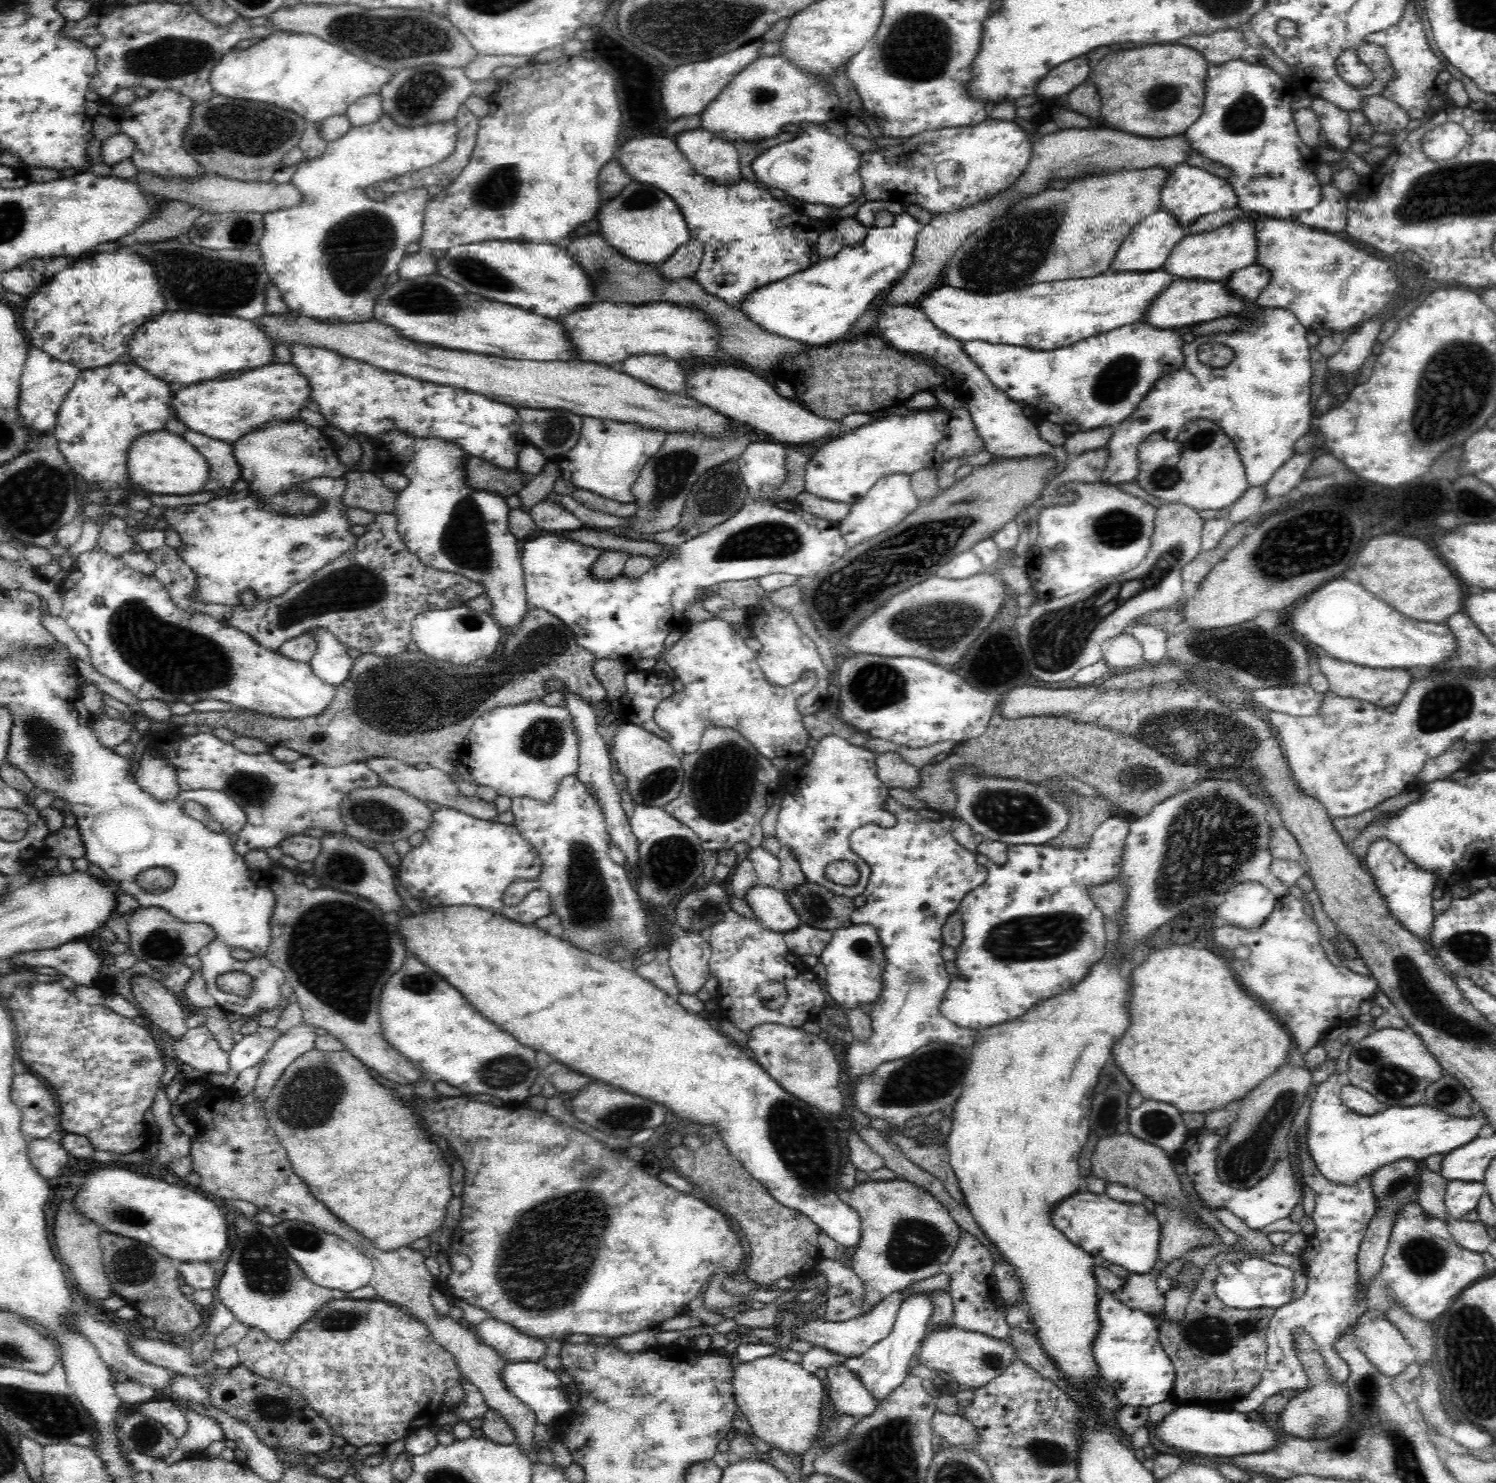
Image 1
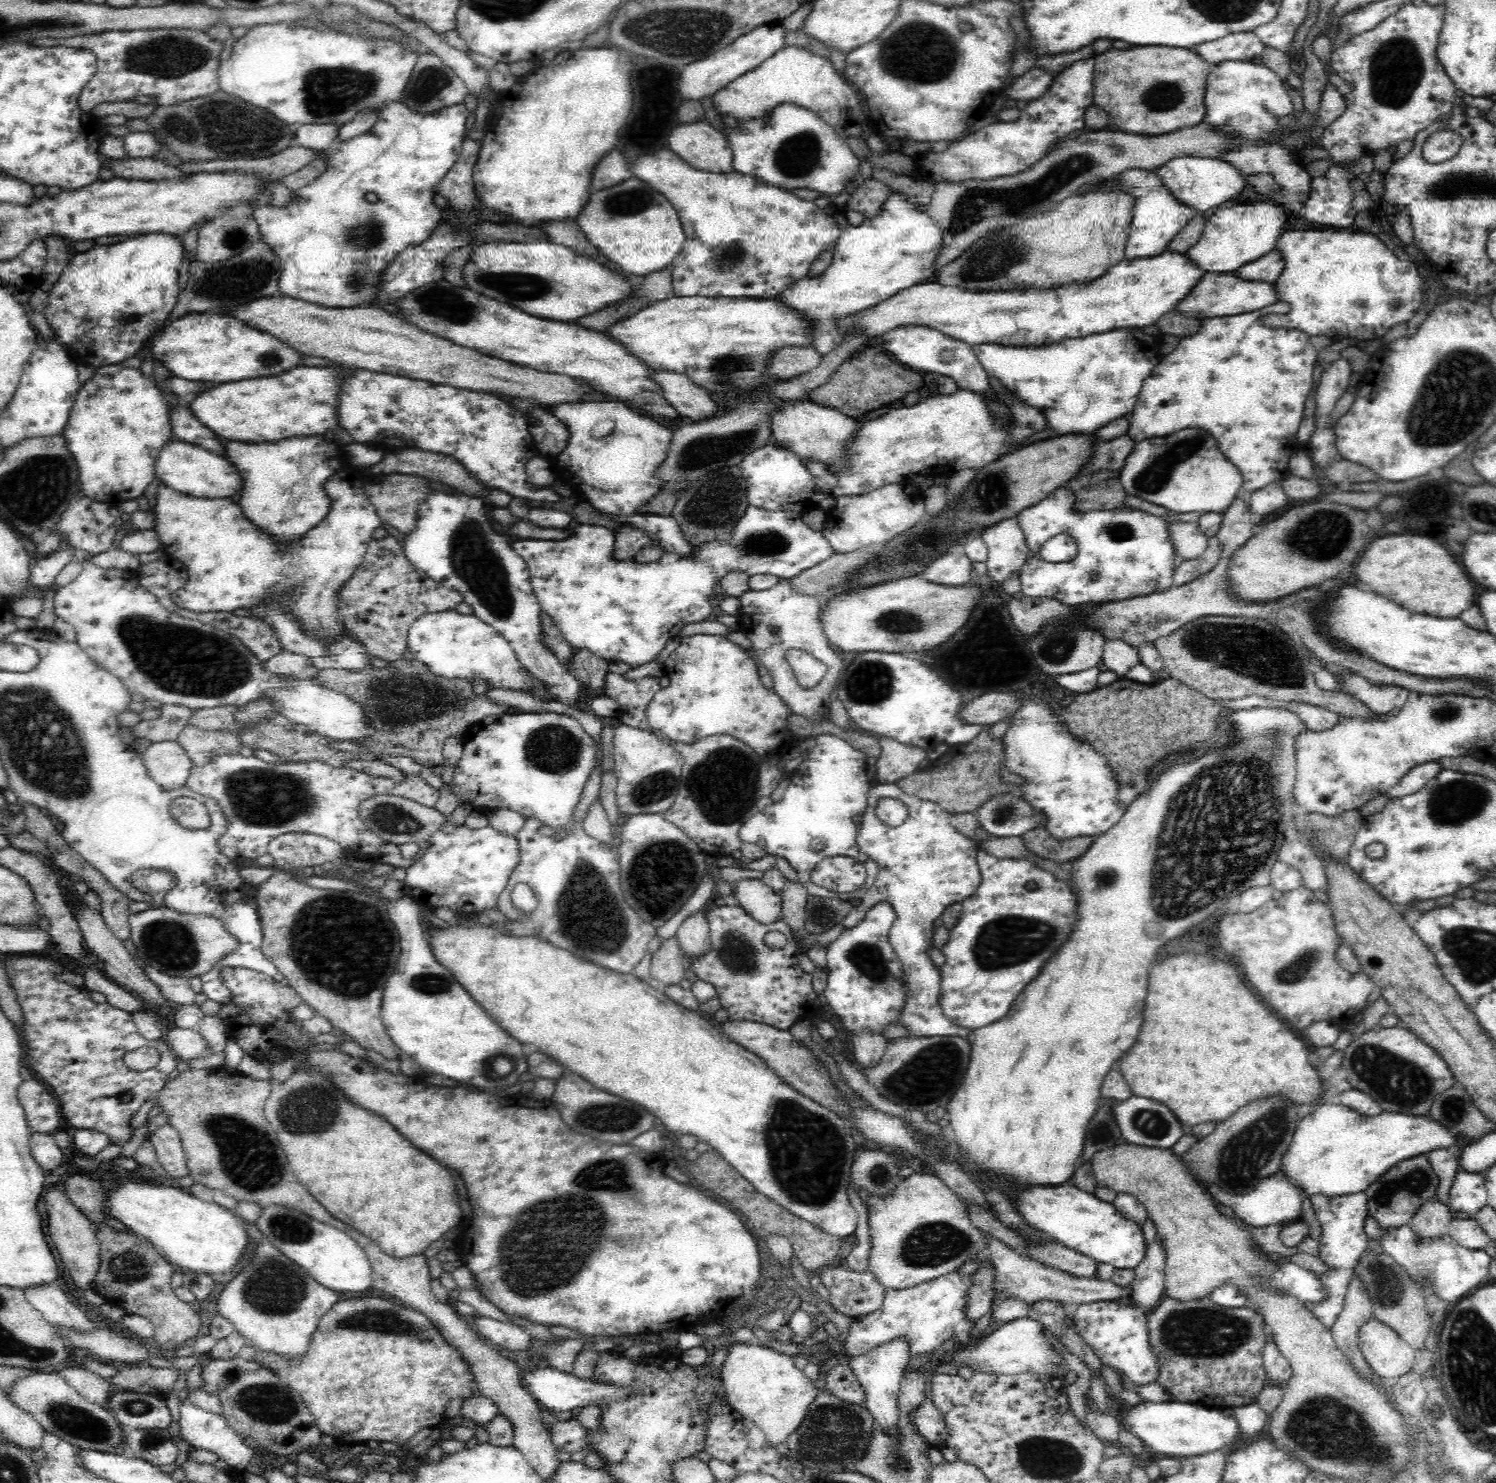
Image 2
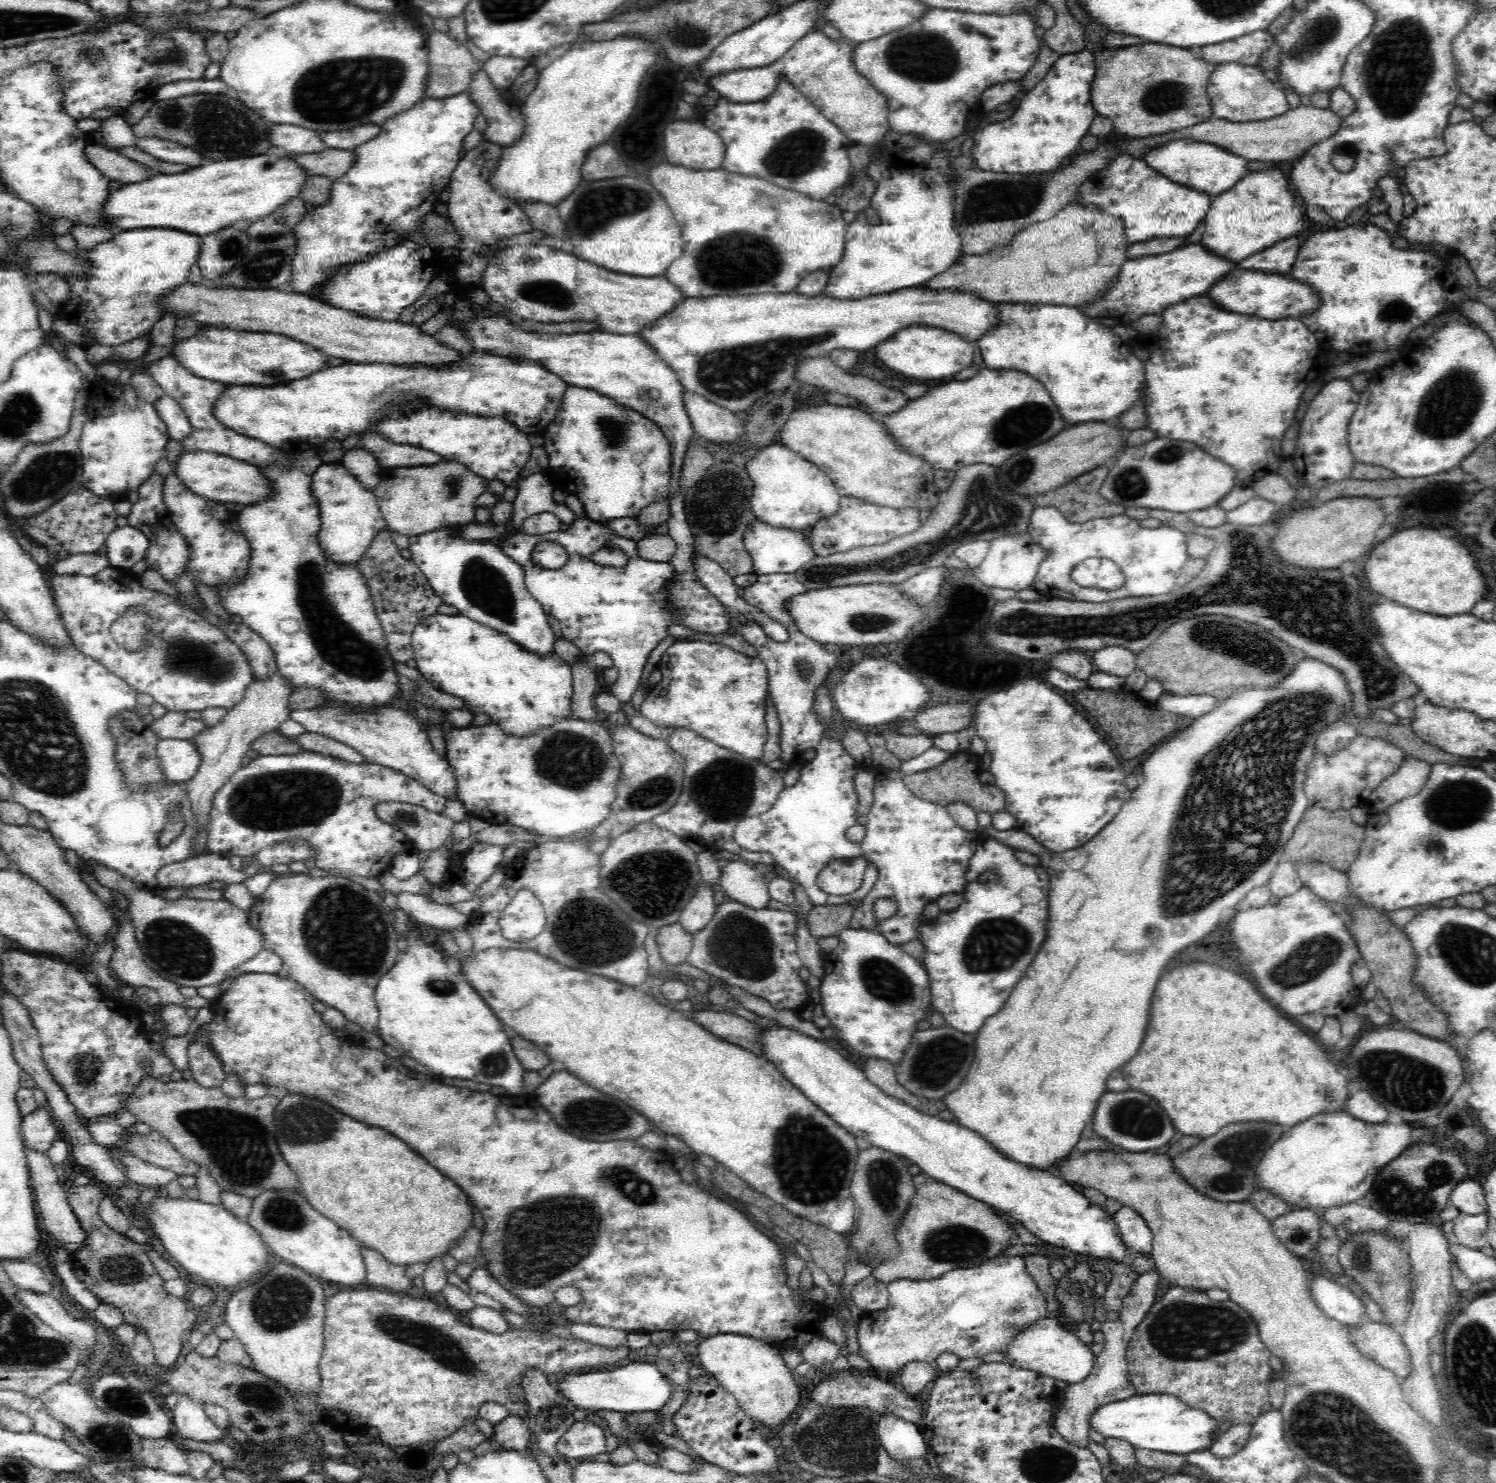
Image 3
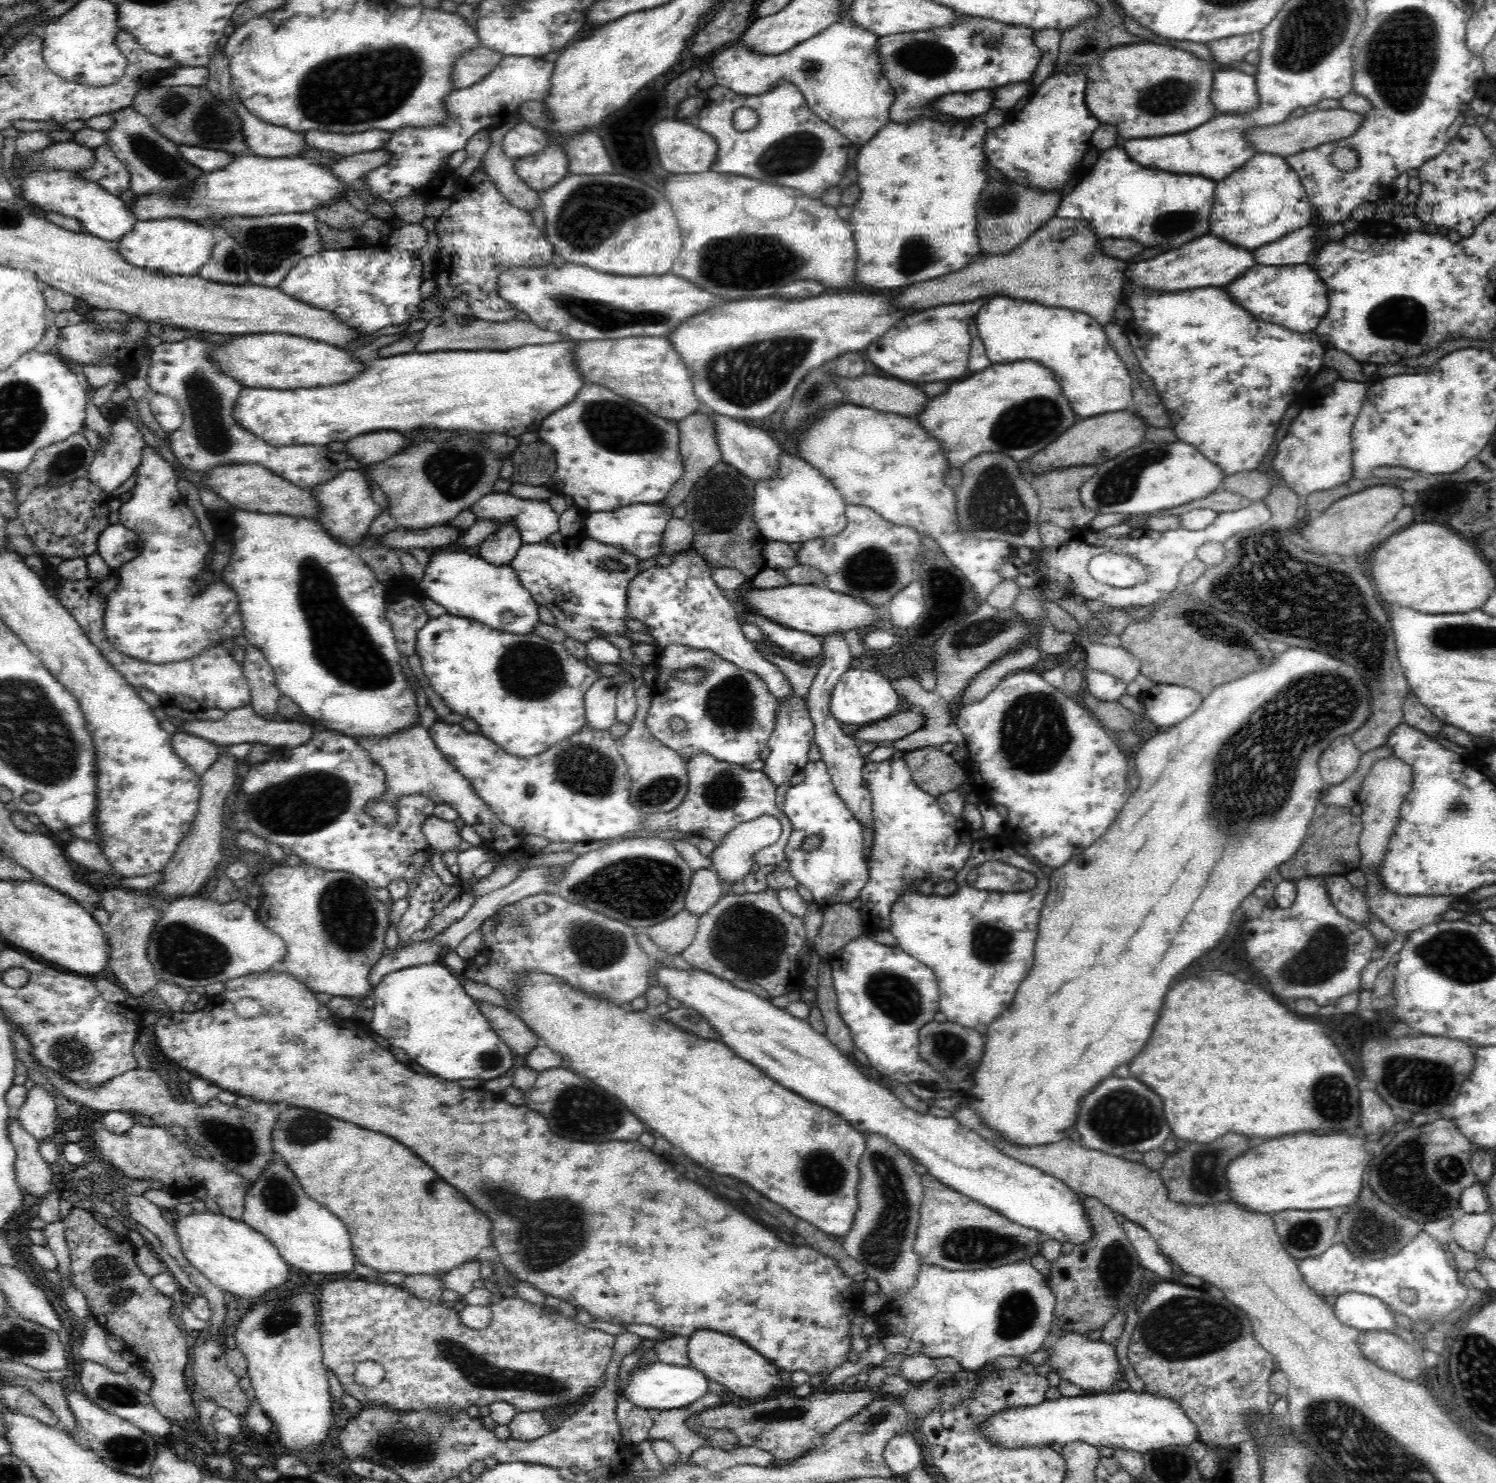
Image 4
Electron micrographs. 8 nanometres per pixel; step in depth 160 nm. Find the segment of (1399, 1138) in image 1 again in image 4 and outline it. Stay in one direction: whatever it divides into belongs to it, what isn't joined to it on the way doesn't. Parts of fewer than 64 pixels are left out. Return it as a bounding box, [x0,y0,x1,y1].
[1224,1132,1370,1215]

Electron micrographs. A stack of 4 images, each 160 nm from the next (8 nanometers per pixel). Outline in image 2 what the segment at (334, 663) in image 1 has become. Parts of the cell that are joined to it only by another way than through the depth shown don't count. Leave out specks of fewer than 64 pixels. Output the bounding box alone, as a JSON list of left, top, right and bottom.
[153,472,382,636]

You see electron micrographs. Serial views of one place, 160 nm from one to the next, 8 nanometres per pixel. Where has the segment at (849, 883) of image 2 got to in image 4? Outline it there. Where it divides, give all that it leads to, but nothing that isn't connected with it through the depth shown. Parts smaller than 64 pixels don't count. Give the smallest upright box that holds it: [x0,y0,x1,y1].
[859,755,973,930]

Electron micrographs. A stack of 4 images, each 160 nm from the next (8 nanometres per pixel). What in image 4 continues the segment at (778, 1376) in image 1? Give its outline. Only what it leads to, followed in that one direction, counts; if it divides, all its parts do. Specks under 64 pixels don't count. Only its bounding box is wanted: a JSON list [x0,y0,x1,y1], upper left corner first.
[687,1330,780,1402]

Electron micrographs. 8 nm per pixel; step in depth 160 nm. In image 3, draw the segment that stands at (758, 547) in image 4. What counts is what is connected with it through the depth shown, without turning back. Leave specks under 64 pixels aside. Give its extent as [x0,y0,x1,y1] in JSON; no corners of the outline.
[683,460,754,579]

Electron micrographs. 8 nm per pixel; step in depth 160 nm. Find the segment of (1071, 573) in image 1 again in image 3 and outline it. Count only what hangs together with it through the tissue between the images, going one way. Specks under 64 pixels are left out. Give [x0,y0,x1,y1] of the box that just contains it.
[1028,507,1189,604]

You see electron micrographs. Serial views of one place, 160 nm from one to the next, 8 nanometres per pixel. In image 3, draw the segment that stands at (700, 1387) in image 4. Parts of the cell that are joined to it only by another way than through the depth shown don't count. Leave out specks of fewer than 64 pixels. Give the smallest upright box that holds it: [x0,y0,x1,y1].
[560,1362,677,1412]

